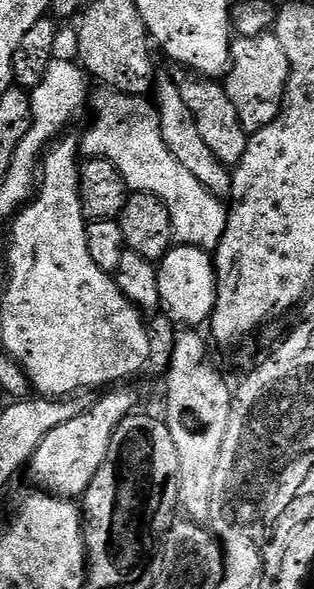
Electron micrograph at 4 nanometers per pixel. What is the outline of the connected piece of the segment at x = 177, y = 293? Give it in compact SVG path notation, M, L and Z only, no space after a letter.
M185 244L174 246L159 260L156 273L158 274L158 294L163 315L168 315L174 323L180 324L176 326L183 326L188 330L199 329L201 327L199 324L207 325L211 321L212 311L216 305L216 266L209 253Z

